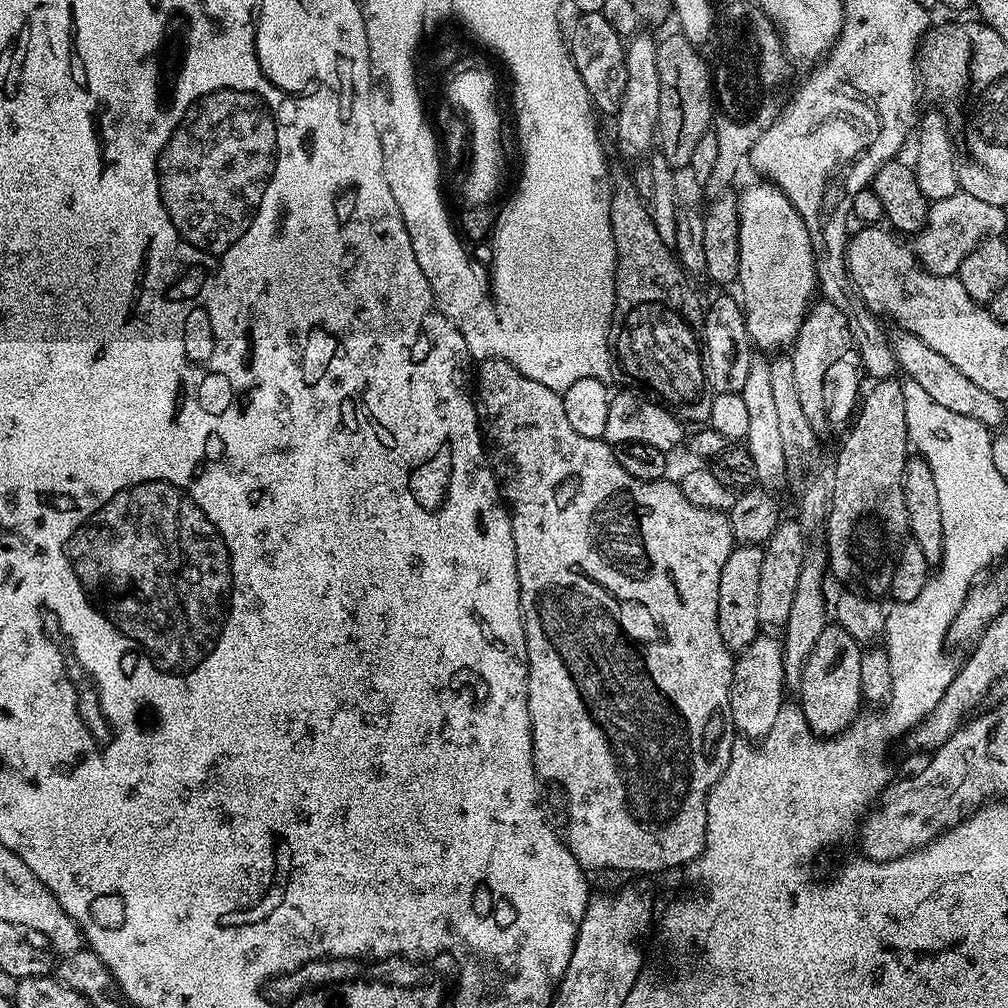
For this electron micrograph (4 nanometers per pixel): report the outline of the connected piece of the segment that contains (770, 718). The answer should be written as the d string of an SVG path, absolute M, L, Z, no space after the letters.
M761 634L756 637L756 641L751 646L745 648L733 661L730 694L731 718L737 731L745 739L754 742L759 741L773 729L774 722L777 721L778 714L784 707L784 701L782 701L784 698L784 690L786 691L783 645L777 637L775 640L772 636Z

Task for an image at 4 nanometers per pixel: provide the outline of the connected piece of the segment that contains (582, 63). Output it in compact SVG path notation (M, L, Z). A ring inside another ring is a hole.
M603 11L580 14L576 16L576 25L572 28L572 36L570 32L570 51L572 61L578 70L578 74L582 74L582 82L586 82L586 90L590 94L592 104L597 113L608 115L608 118L615 117L620 111L620 103L624 98L626 90L626 47L625 37L618 34L618 30L614 30L614 26L610 26L610 22L606 22Z

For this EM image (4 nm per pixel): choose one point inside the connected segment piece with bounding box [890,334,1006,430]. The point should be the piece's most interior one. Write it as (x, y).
(948, 386)

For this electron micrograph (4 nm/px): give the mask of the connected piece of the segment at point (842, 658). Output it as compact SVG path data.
M829 624L819 635L809 654L798 685L798 706L813 732L821 738L839 736L861 715L862 709L862 648L844 628Z

